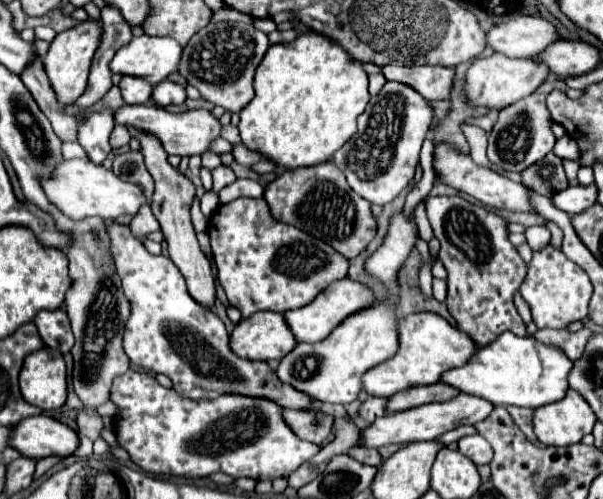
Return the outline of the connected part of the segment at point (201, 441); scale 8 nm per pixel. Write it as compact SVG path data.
M128 371L120 375L112 387L112 401L120 407L116 415L118 443L130 453L132 461L160 477L208 477L212 473L226 473L230 477L250 477L254 481L268 481L288 477L302 463L314 457L320 447L302 441L284 421L282 407L272 399L246 395L220 395L218 399L186 399L172 389L162 387L150 373Z

